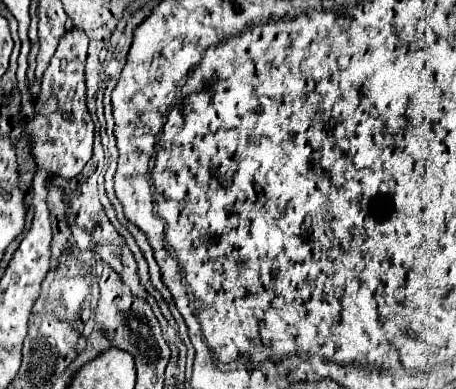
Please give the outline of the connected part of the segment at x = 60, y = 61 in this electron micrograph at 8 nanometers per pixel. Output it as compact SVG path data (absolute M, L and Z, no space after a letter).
M70 29L60 39L60 49L54 53L38 93L38 111L34 117L36 139L34 145L42 157L36 163L44 175L50 177L76 177L92 157L94 123L86 109L86 87L84 87L84 65L89 39L82 29Z

